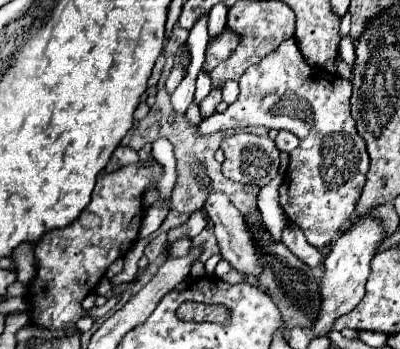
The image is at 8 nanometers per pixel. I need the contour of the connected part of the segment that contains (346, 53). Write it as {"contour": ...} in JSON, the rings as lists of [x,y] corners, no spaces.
{"contour":[[[346,36],[340,41],[338,46],[342,59],[352,68],[355,62],[355,49],[350,36]]]}

